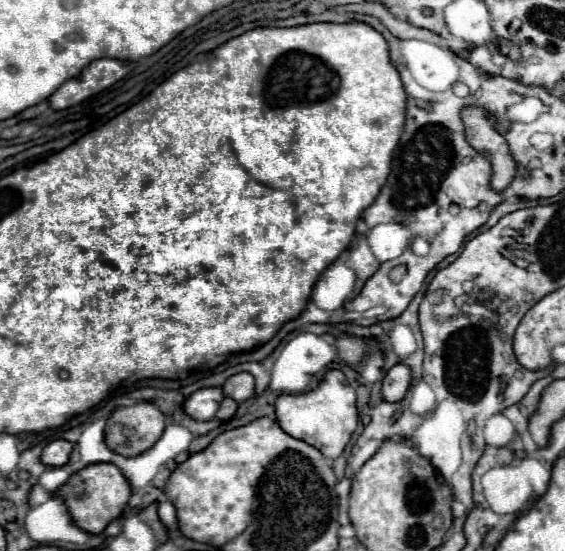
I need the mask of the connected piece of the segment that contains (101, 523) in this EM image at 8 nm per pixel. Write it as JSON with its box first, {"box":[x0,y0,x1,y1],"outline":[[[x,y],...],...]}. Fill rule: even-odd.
{"box":[56,463,132,533],"outline":[[[94,463],[74,473],[68,483],[56,491],[56,495],[66,501],[68,511],[80,529],[88,533],[102,533],[112,519],[122,515],[122,509],[132,495],[132,487],[114,463]]]}

